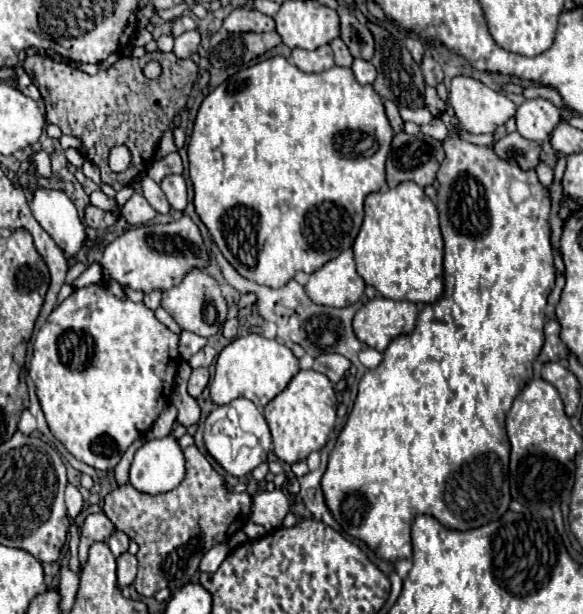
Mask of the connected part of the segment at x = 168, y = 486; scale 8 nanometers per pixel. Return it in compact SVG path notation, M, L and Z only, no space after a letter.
M172 435L144 443L130 467L130 485L140 493L172 491L184 479L184 455Z

